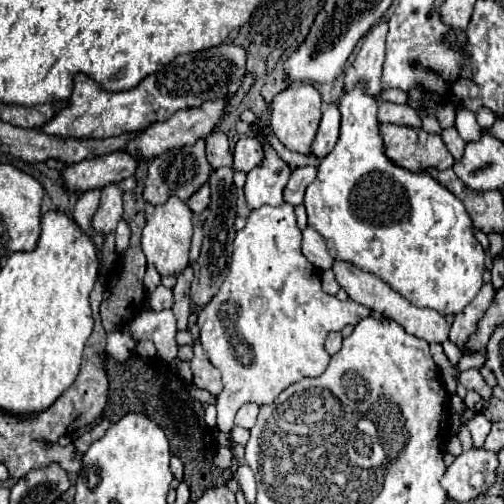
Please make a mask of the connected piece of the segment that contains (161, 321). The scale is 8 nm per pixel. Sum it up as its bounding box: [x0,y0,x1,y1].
[129,309,177,363]

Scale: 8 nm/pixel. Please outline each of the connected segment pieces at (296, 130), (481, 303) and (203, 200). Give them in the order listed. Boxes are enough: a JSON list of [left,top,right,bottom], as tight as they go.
[[269,83,321,155],[449,283,495,351],[187,183,211,215]]

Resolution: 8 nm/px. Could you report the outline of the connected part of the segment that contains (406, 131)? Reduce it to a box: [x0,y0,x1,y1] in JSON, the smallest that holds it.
[381,125,455,171]

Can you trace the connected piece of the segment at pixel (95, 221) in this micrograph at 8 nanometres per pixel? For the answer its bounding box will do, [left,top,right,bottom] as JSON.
[91,185,123,235]

